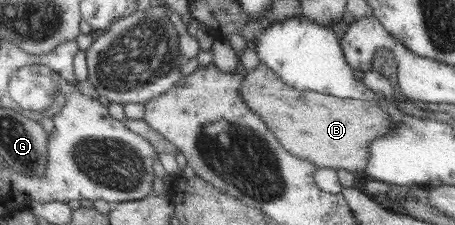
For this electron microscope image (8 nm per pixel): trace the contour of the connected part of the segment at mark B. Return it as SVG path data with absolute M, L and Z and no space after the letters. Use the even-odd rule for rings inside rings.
M263 63L247 71L239 85L239 96L247 108L264 121L285 151L299 159L309 161L315 168L362 172L367 166L369 144L394 129L394 121L378 107L377 101L359 101L313 93L309 90L298 90L281 81L281 78Z

